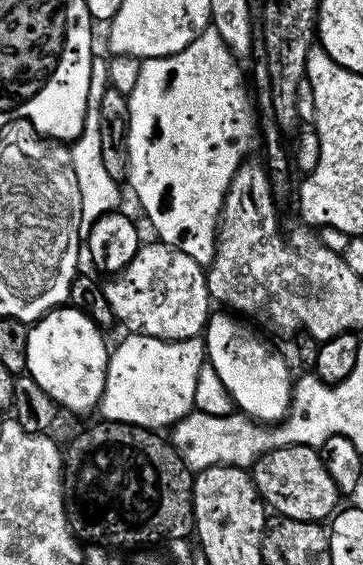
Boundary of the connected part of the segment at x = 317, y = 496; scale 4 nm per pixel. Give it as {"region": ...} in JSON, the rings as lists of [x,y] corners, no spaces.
{"region":[[[306,445],[273,446],[259,456],[250,468],[256,492],[269,508],[276,510],[277,516],[294,521],[320,523],[327,520],[337,510],[336,502],[342,499],[340,490],[334,485],[334,477],[326,473],[319,450]]]}

